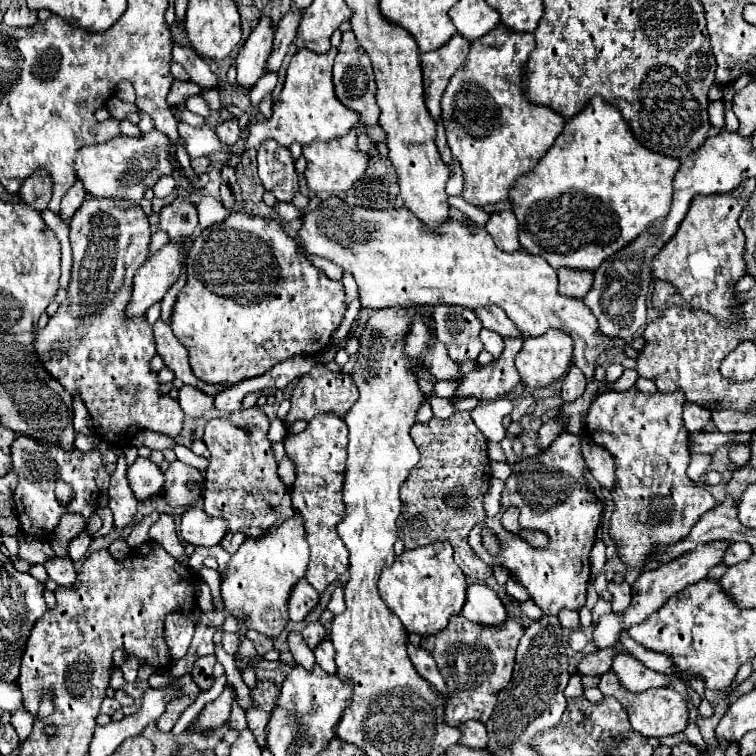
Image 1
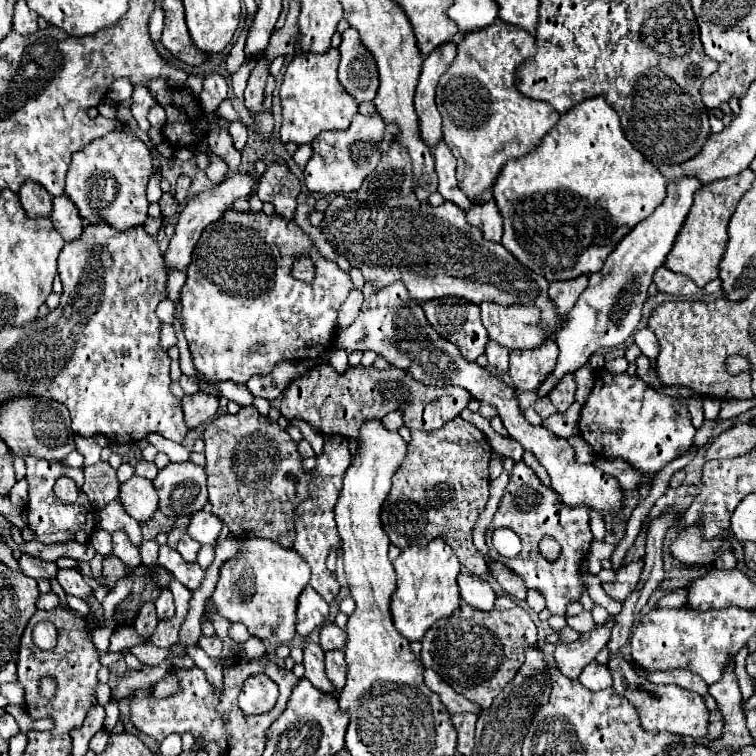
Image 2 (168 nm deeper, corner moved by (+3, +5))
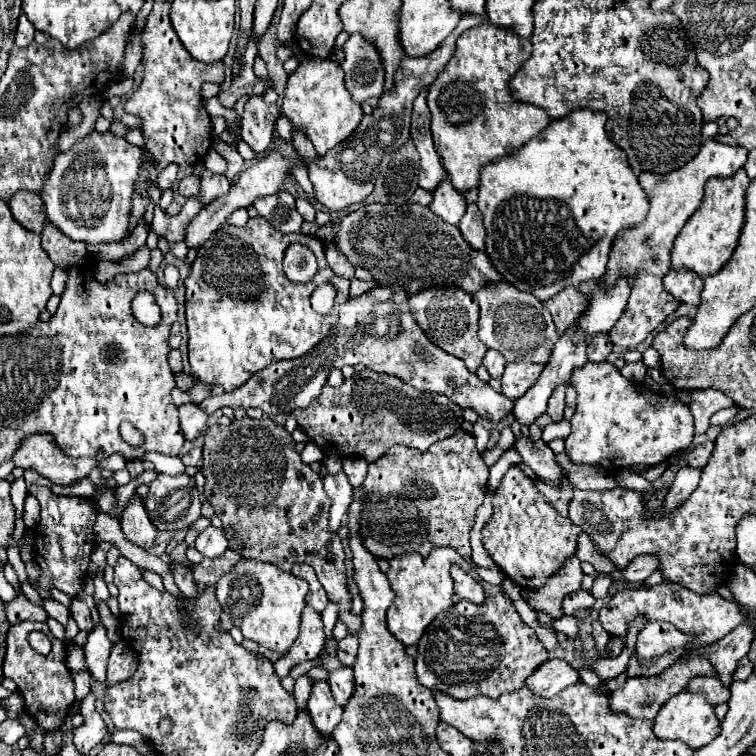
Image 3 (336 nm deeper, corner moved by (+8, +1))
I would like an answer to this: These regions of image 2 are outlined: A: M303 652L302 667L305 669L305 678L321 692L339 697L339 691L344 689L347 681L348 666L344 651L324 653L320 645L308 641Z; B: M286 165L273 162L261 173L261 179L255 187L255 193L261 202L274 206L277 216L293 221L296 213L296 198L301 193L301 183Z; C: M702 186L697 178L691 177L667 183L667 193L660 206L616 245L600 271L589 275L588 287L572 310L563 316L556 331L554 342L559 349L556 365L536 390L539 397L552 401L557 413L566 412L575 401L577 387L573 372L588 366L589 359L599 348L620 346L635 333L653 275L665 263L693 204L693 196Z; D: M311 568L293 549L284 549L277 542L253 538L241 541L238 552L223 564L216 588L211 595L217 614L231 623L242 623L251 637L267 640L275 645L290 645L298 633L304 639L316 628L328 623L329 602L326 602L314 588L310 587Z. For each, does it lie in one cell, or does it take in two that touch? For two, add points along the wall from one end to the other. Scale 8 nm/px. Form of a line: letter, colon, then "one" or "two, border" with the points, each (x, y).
A: two, border (325, 653), (324, 673), (338, 691)
B: one
C: two, border (572, 374), (567, 374), (548, 396)
D: two, border (309, 585), (297, 597), (296, 633)

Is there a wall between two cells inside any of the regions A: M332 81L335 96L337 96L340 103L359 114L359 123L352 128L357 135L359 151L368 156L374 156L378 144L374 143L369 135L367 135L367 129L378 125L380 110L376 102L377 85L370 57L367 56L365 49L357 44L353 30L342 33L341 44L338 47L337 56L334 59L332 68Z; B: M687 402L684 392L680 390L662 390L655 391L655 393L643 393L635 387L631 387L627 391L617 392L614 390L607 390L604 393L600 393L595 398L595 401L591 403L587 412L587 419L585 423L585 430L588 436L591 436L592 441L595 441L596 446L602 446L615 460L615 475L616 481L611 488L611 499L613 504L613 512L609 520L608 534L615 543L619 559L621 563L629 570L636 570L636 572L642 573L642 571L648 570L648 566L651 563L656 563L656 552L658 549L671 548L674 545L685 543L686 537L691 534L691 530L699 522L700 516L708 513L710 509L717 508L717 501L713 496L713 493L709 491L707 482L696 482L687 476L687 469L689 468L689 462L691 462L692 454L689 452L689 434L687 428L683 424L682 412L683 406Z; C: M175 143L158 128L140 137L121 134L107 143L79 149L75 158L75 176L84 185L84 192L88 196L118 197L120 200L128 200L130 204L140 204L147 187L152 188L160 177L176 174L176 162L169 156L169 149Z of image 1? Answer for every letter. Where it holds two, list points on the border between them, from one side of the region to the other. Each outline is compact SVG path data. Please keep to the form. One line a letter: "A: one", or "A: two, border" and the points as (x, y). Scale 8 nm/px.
A: one
B: one
C: one

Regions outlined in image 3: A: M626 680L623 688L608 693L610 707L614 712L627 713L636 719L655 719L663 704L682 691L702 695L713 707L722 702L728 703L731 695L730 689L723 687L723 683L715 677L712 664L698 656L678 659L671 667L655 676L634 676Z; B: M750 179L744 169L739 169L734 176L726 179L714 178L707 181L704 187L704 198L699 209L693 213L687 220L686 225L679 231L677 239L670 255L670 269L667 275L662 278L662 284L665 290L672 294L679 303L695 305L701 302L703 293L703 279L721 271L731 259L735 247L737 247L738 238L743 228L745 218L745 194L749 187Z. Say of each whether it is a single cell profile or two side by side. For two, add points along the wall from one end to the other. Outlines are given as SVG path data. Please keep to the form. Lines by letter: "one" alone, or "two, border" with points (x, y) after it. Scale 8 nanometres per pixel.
A: two, border (714, 676), (695, 676), (686, 684), (684, 690)
B: two, border (670, 269), (685, 268), (702, 279)

